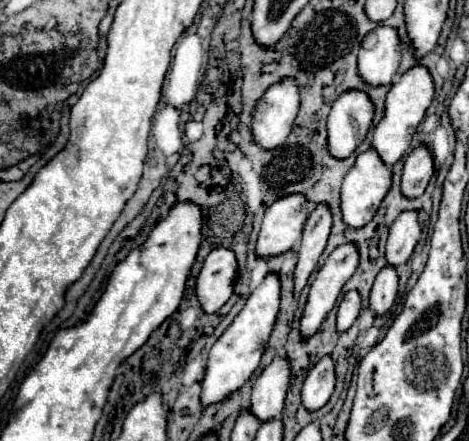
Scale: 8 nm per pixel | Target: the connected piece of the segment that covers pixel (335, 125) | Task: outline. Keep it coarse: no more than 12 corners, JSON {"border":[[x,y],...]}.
{"border":[[345,90],[329,112],[329,152],[347,158],[365,140],[375,106]]}

